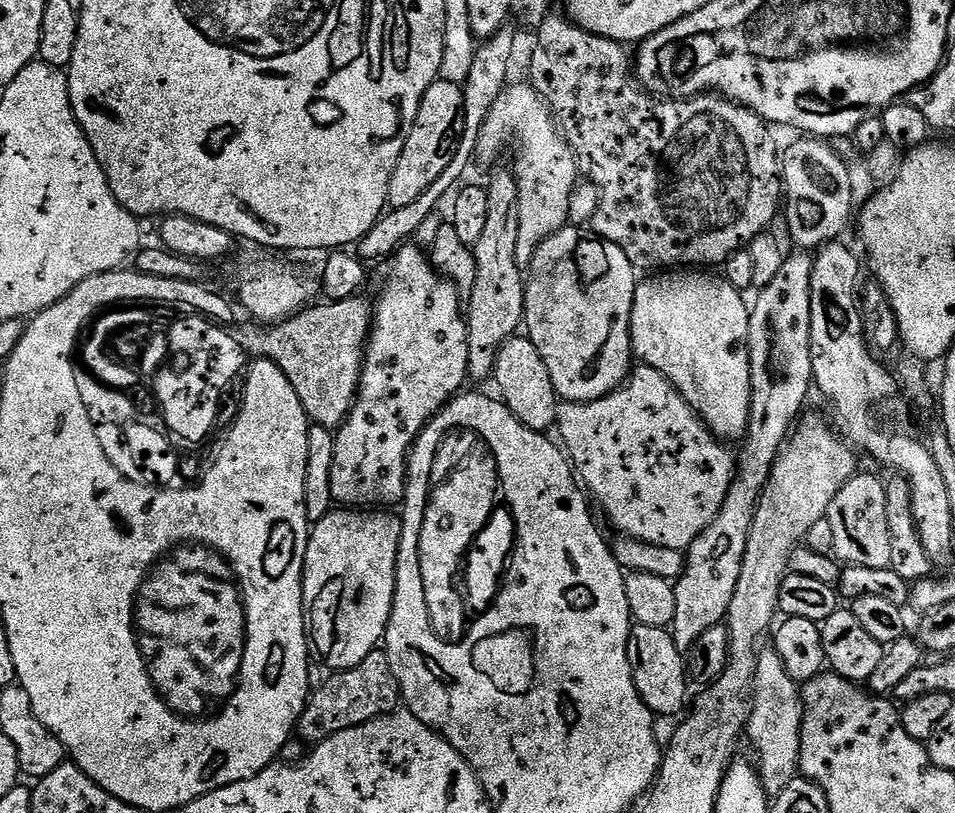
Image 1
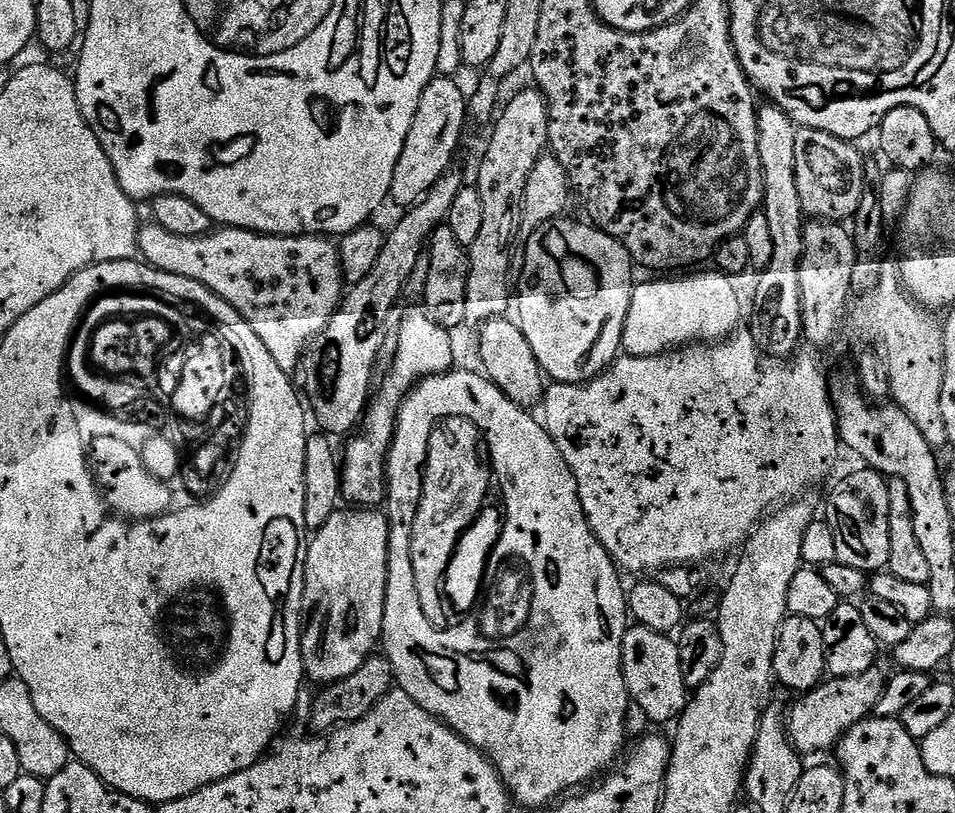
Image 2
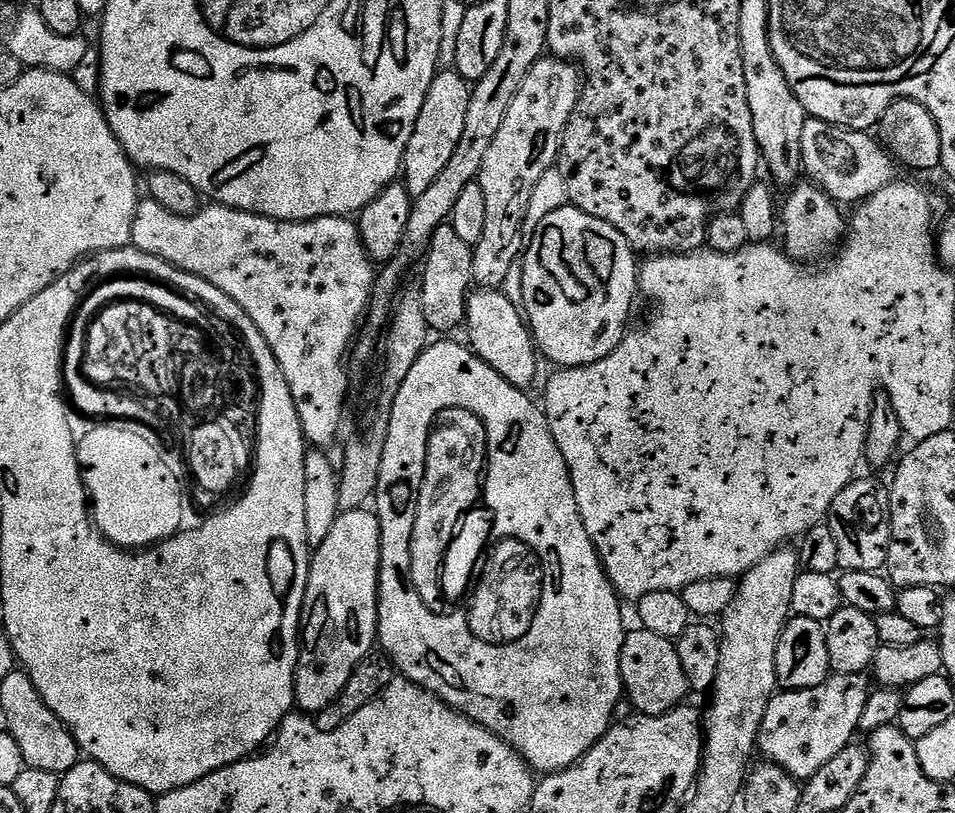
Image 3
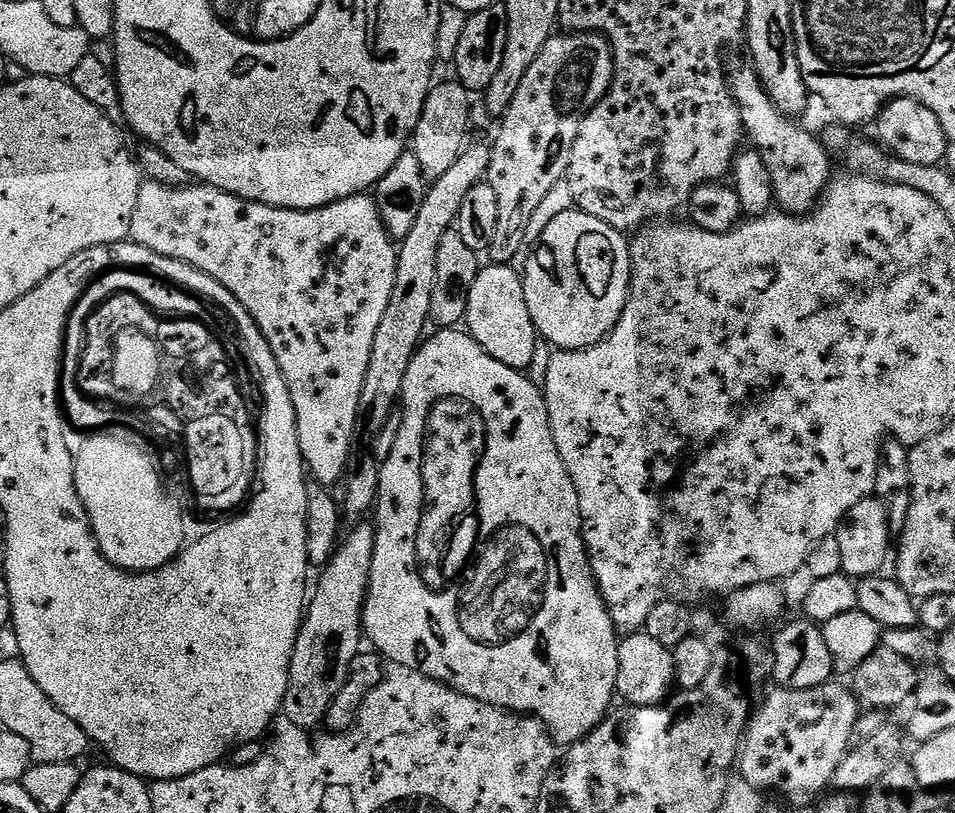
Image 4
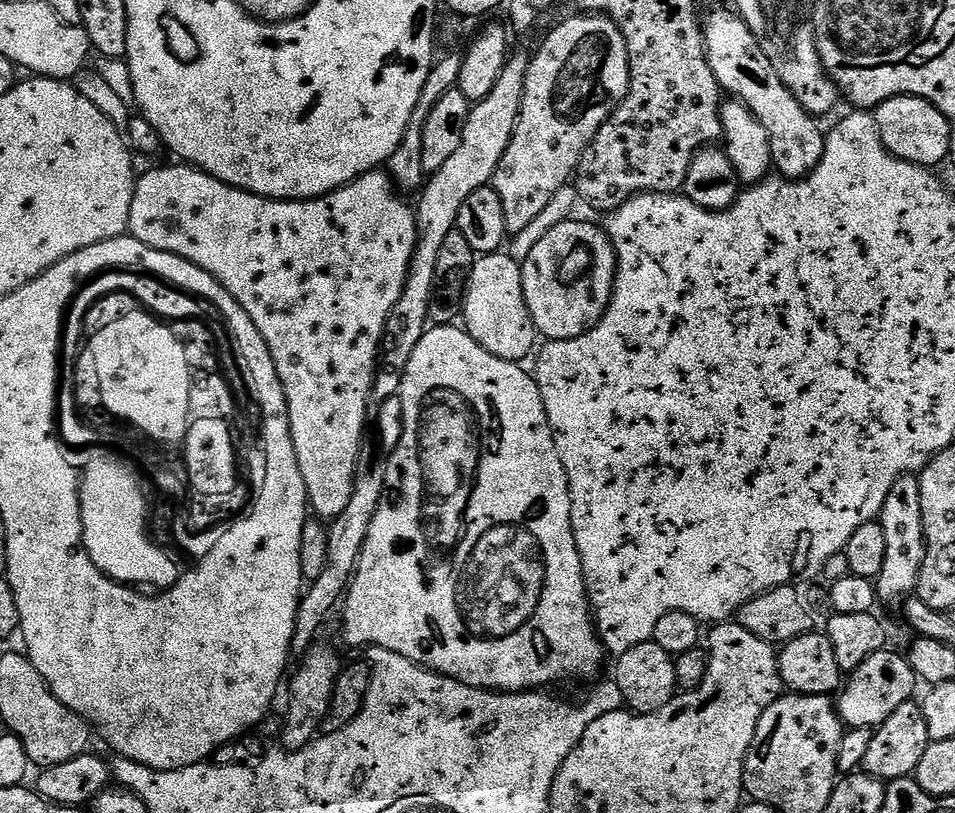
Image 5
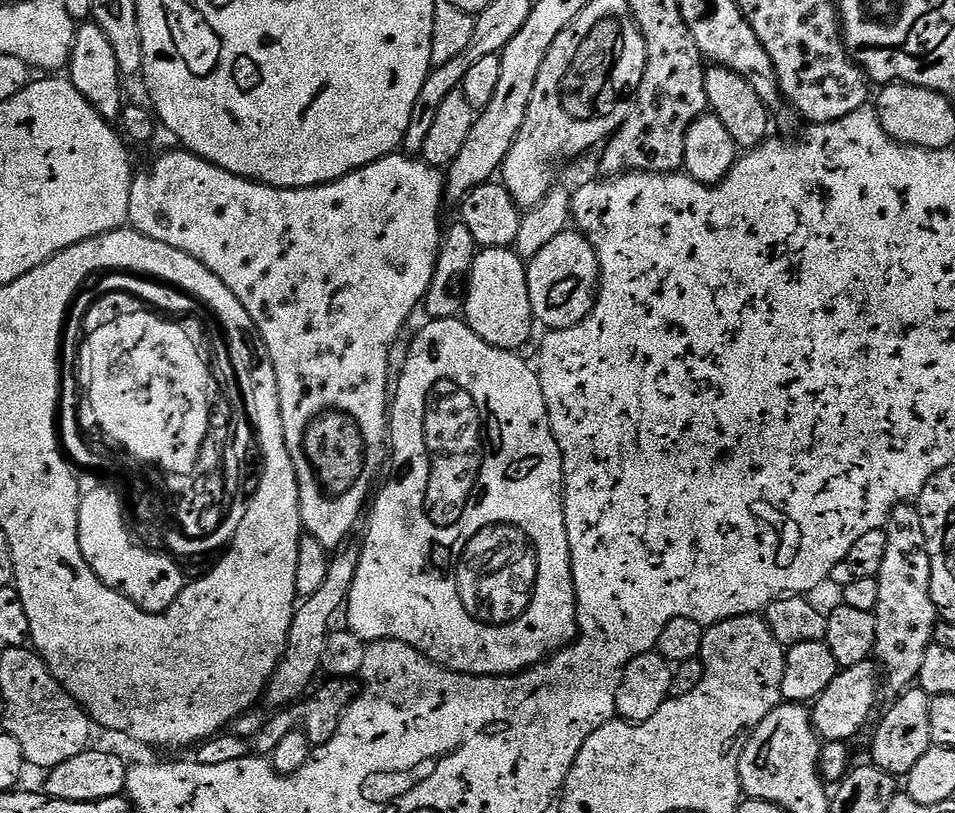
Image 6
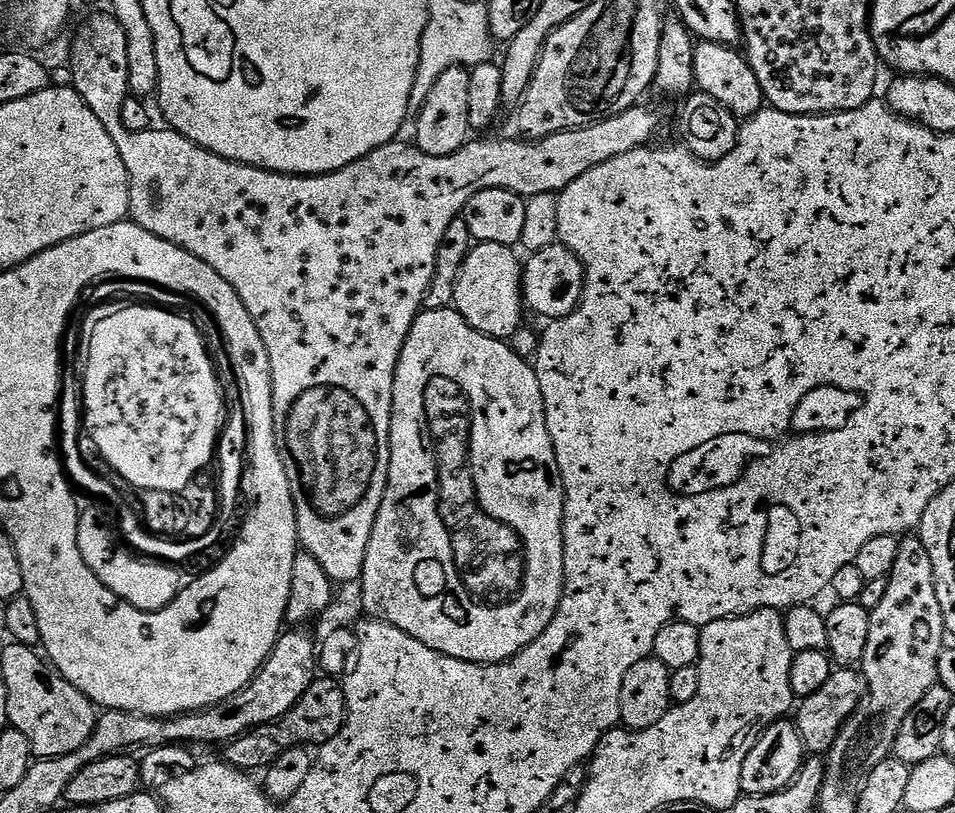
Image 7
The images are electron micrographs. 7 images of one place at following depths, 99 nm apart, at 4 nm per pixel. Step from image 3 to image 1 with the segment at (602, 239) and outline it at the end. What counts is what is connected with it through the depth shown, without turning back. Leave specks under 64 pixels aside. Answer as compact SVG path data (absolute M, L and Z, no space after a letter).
M565 226L559 228L554 235L546 238L542 246L534 254L530 266L526 269L526 283L524 285L524 322L527 339L542 354L542 362L546 362L546 370L550 370L550 382L554 382L554 390L561 401L570 404L589 404L598 398L608 396L620 387L630 375L630 369L634 364L634 353L632 350L632 307L634 306L634 294L638 283L637 269L633 268L630 258L618 245L609 240L604 240L596 235L595 231L584 226Z

